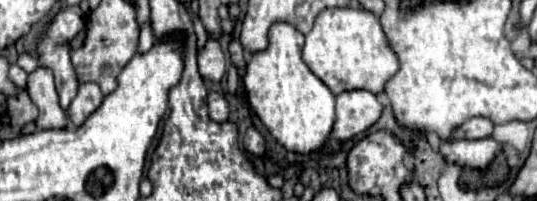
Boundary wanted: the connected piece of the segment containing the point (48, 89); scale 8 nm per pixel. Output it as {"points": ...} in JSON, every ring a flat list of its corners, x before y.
{"points":[[38,68,32,74,28,74,28,88,32,102,38,106,38,118,36,126,40,130,44,128,68,128,68,116,60,108,58,92,54,86,54,76,48,68]]}

